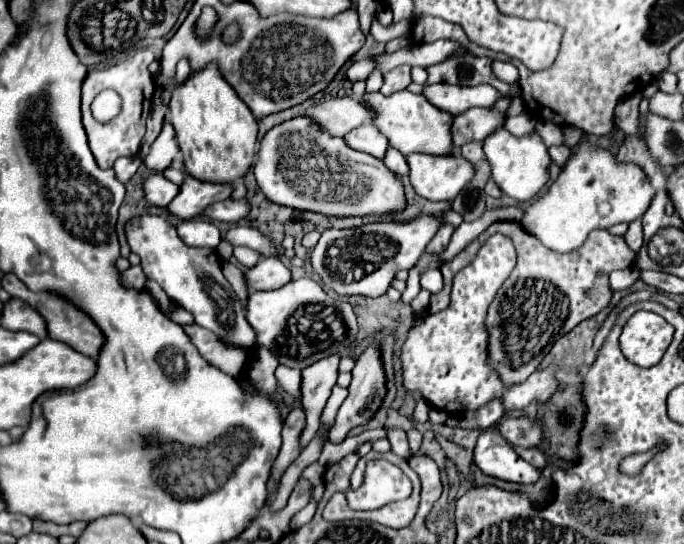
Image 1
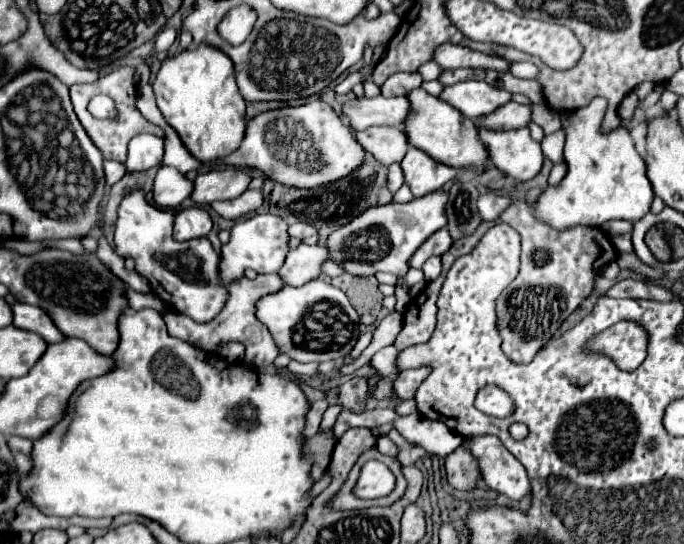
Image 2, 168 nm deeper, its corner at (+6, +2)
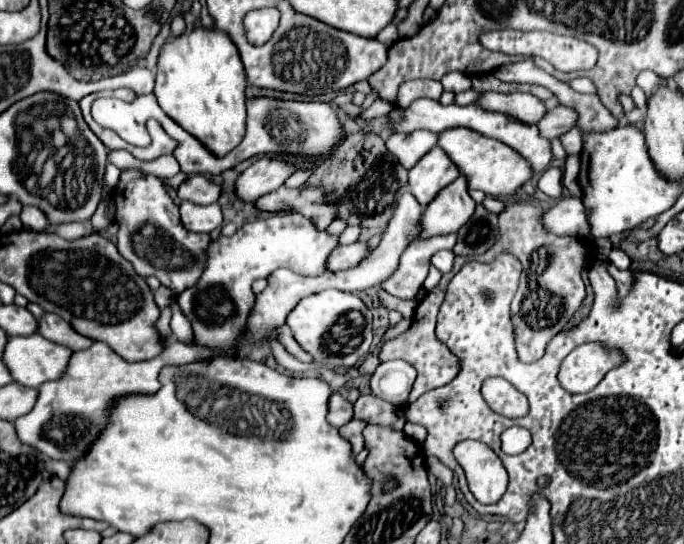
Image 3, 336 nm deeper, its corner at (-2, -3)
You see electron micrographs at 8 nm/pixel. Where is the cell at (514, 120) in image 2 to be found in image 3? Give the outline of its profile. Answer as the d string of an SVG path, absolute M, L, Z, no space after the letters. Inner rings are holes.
M555 107L553 111L547 111L547 115L537 123L539 131L547 139L557 139L565 135L571 127L577 127L577 111L571 107Z

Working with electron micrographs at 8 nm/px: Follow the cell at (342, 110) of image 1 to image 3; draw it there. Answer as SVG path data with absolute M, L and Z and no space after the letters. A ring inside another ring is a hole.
M417 99L413 101L413 105L409 109L405 109L405 121L399 125L399 127L393 127L395 133L411 133L411 131L417 131L417 129L427 129L427 131L433 131L433 133L439 133L439 131L447 131L447 129L455 129L455 127L467 127L467 129L473 129L485 137L491 137L491 139L497 139L509 147L513 147L519 155L523 155L535 173L541 173L547 169L553 153L551 153L551 143L549 139L541 137L539 131L537 131L537 125L527 125L527 123L521 123L519 119L513 119L509 115L503 115L503 113L497 113L497 111L487 111L479 105L441 105L437 101L431 101L431 99Z

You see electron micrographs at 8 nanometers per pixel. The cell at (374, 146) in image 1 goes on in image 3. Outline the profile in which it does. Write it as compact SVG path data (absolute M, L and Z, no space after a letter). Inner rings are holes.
M431 131L395 133L387 139L387 149L401 161L403 167L411 169L423 155L427 155L437 145L439 135Z

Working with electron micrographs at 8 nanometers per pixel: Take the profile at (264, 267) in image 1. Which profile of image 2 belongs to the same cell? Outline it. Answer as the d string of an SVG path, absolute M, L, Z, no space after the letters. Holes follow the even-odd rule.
M299 244L285 258L285 264L277 272L277 276L285 282L285 286L301 286L321 274L321 264L329 258L329 250L325 246L307 246Z

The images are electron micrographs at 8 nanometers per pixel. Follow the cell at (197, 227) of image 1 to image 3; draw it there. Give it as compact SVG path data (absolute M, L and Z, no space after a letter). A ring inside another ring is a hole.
M181 201L181 223L187 231L193 233L211 233L213 229L223 225L221 205L197 205L189 201Z

